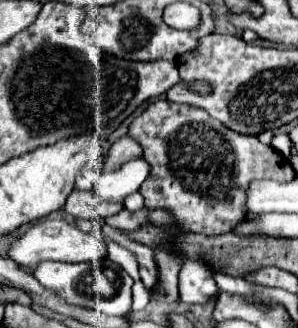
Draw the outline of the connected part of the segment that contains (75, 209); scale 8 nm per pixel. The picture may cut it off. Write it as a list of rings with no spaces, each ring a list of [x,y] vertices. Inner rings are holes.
[[[74,190],[64,208],[64,212],[72,214],[74,218],[86,218],[86,220],[98,220],[98,218],[108,218],[110,214],[116,214],[118,210],[122,210],[122,206],[118,204],[102,204],[96,202],[96,196],[92,192],[84,192],[84,190]]]

